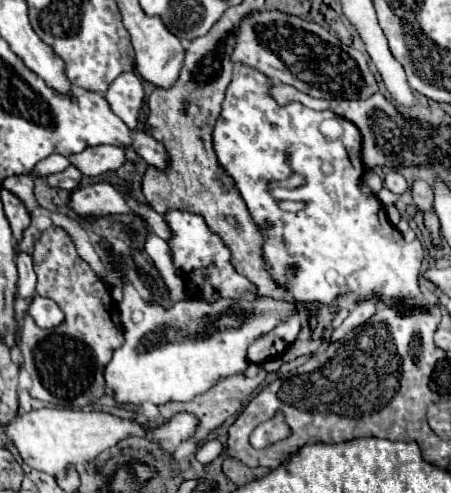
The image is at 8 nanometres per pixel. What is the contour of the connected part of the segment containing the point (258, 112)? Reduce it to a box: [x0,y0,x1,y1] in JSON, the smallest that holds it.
[214,67,432,311]

